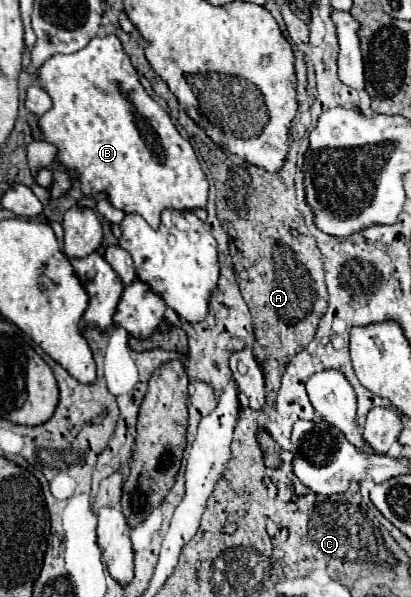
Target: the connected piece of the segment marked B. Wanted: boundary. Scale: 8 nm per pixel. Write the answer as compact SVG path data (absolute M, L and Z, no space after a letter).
M115 35L95 37L77 53L49 57L37 79L53 99L53 107L39 117L43 141L57 147L57 161L77 175L83 195L107 193L115 209L141 215L153 229L165 209L207 207L209 183L191 143L143 89Z

